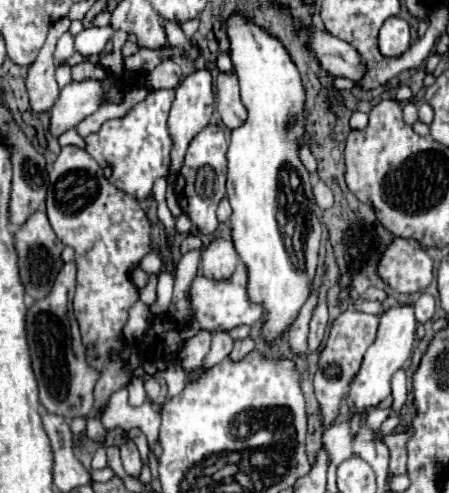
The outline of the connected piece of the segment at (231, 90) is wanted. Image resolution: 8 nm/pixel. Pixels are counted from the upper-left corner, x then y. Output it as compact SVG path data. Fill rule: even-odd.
M234 72L216 76L216 108L220 112L222 122L232 130L238 128L246 120L246 108L242 106L240 92L238 92L238 78Z

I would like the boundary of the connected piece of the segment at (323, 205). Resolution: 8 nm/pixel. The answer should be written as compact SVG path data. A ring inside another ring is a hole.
M317 181L313 188L313 194L315 203L318 204L320 210L326 210L332 206L332 202L334 202L332 190L323 181Z

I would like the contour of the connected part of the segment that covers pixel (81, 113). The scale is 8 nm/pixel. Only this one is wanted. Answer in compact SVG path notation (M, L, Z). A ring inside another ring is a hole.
M84 80L64 86L50 108L50 134L58 138L66 130L76 128L86 116L94 114L108 86L112 86L112 80Z

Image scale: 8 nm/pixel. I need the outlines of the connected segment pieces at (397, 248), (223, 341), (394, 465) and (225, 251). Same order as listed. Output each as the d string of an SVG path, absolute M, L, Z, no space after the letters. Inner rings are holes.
M398 238L382 254L378 274L396 292L414 294L432 282L432 260L418 242Z
M214 332L214 334L212 334L212 348L210 348L208 356L204 358L202 370L210 368L210 366L214 366L214 364L218 364L218 362L222 362L222 360L230 354L232 346L234 346L234 340L232 340L226 332Z
M410 428L404 432L392 432L386 436L386 444L390 448L390 472L406 474L406 440L410 438Z
M216 238L202 252L202 274L210 280L226 280L238 264L238 252L230 240Z

